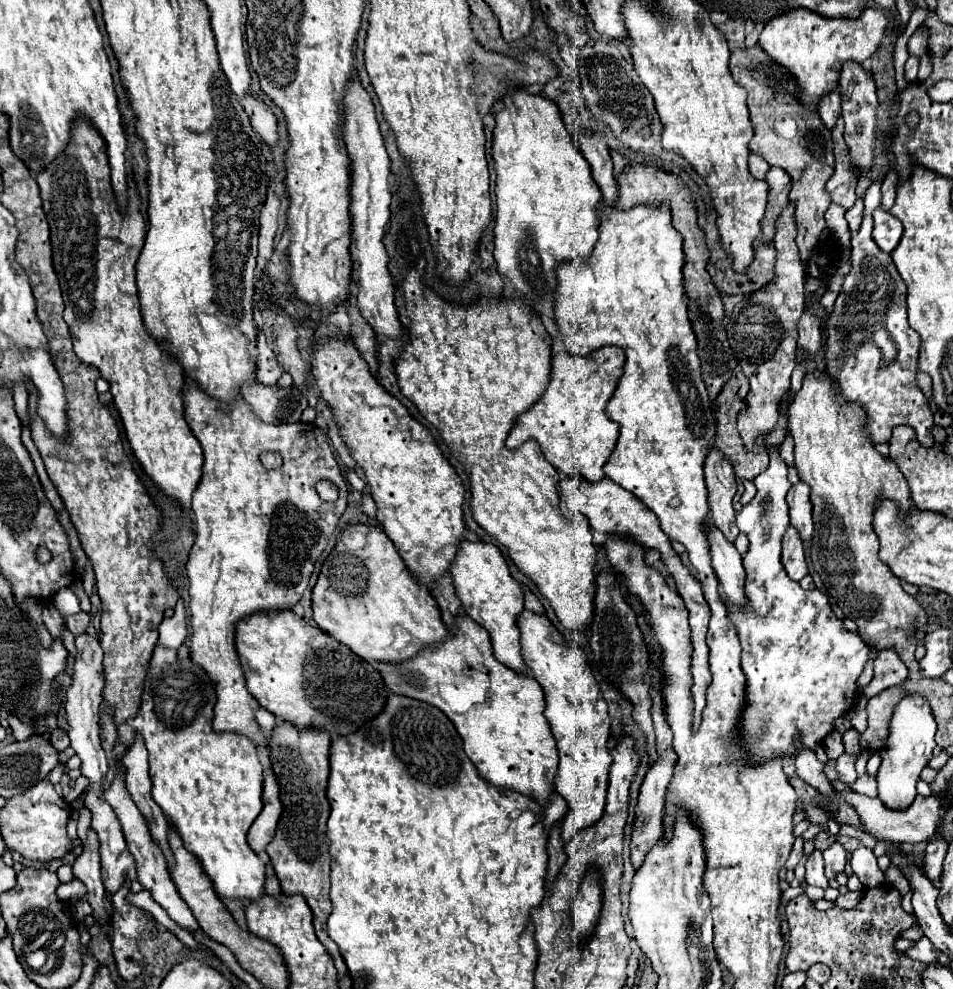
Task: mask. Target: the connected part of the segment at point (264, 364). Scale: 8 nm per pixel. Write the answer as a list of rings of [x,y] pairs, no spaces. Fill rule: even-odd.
[[[262,331],[258,335],[258,353],[260,353],[260,357],[258,357],[258,361],[260,361],[258,363],[258,381],[262,385],[276,385],[276,381],[282,377],[284,371],[282,371],[280,363],[276,361],[274,351],[268,349]]]

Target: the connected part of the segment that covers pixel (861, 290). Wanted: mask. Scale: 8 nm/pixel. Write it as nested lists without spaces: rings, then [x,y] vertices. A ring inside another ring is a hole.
[[[882,181],[878,183],[872,183],[870,189],[866,191],[866,197],[864,197],[864,217],[862,217],[862,227],[858,233],[852,235],[852,271],[850,275],[844,279],[844,285],[842,285],[842,291],[834,303],[834,311],[832,315],[828,317],[828,323],[826,323],[826,345],[824,345],[824,371],[832,377],[832,383],[838,385],[838,391],[840,395],[846,399],[846,401],[852,401],[852,403],[858,403],[864,411],[866,411],[866,425],[864,425],[864,433],[868,437],[872,437],[872,443],[886,443],[890,439],[890,431],[892,427],[896,425],[910,425],[916,429],[916,435],[918,435],[918,441],[924,445],[924,447],[932,447],[934,445],[934,439],[932,439],[932,429],[934,429],[934,423],[932,423],[932,411],[928,407],[928,401],[922,393],[922,389],[918,387],[916,383],[916,365],[918,365],[918,353],[920,353],[920,337],[918,333],[910,327],[908,323],[908,317],[906,317],[906,285],[902,281],[902,277],[898,275],[894,263],[892,263],[892,257],[884,251],[880,251],[880,247],[874,243],[872,239],[872,211],[880,205],[880,185]]]

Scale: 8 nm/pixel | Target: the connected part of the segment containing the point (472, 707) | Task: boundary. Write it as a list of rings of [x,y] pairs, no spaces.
[[[460,617],[456,625],[456,635],[450,635],[440,645],[426,647],[408,663],[378,663],[380,675],[392,693],[426,701],[438,707],[454,723],[464,741],[466,755],[490,785],[524,793],[526,797],[546,807],[550,803],[550,797],[556,793],[554,779],[558,771],[558,751],[554,735],[544,717],[546,701],[542,695],[542,687],[532,677],[514,673],[494,657],[490,635],[488,631],[484,631],[484,627],[474,623],[470,617]]]

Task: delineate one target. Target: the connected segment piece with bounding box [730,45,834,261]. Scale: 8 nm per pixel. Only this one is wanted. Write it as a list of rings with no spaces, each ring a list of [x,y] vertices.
[[[758,45],[732,51],[730,73],[734,81],[748,91],[748,111],[754,123],[750,151],[760,153],[768,165],[782,167],[792,177],[790,199],[794,199],[796,205],[796,243],[800,259],[808,261],[818,247],[818,235],[826,227],[824,213],[832,203],[830,193],[826,191],[826,181],[834,171],[832,137],[816,111],[800,107],[794,97],[794,79],[786,73],[786,69],[776,67],[776,63],[772,63]]]

